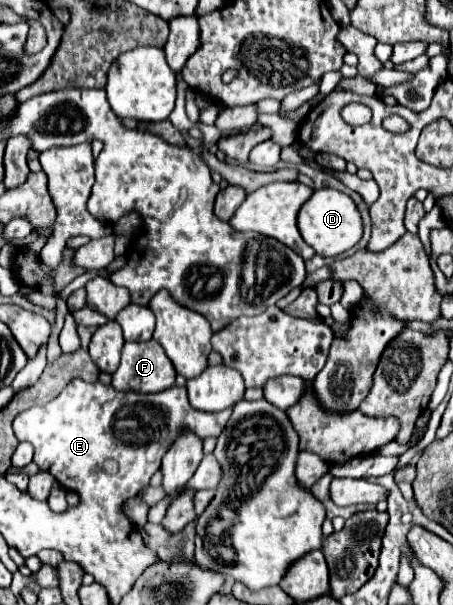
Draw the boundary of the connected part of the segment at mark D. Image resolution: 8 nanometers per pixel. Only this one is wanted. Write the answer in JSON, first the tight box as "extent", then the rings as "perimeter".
{"extent":[298,188,362,256],"perimeter":[[[334,188],[314,190],[310,200],[302,206],[298,214],[298,230],[302,238],[316,250],[320,256],[340,256],[342,252],[354,248],[362,238],[362,216],[354,204],[354,200]]]}

